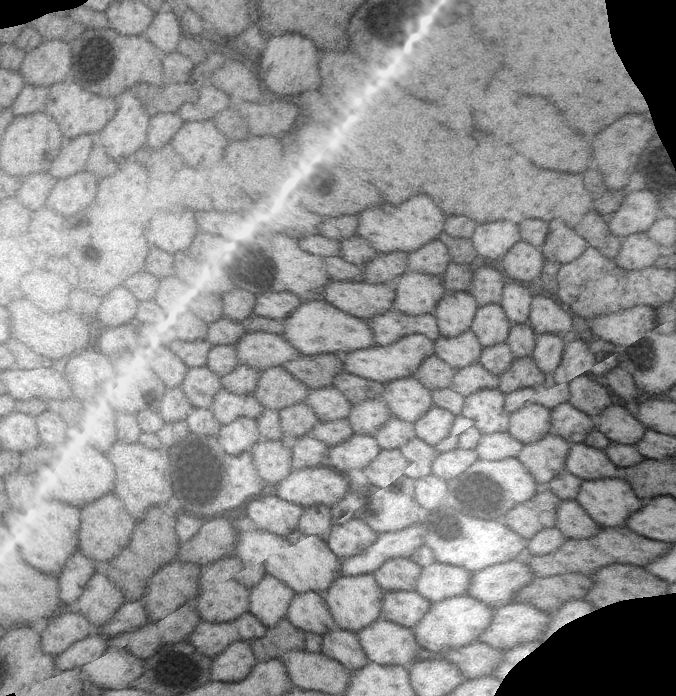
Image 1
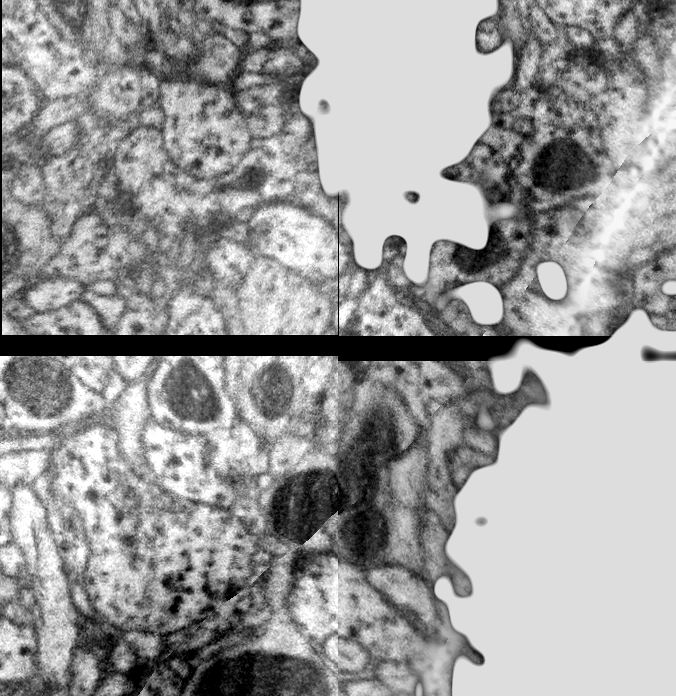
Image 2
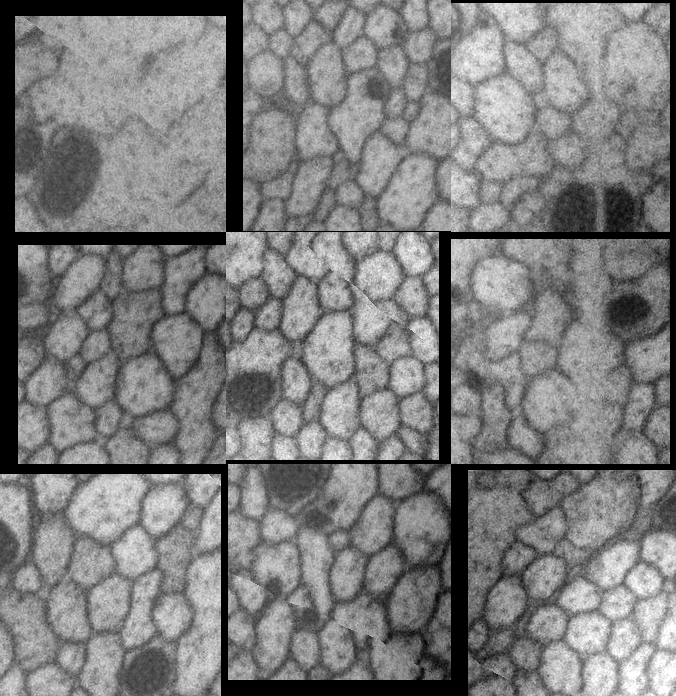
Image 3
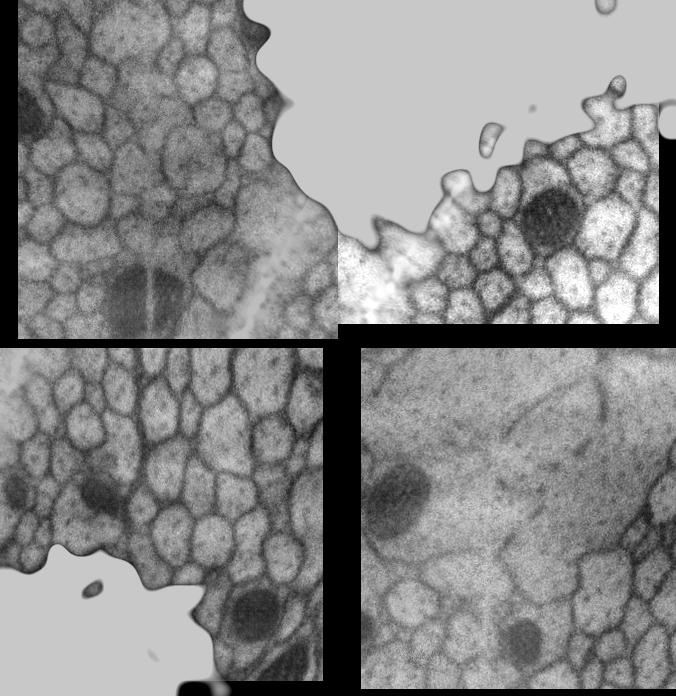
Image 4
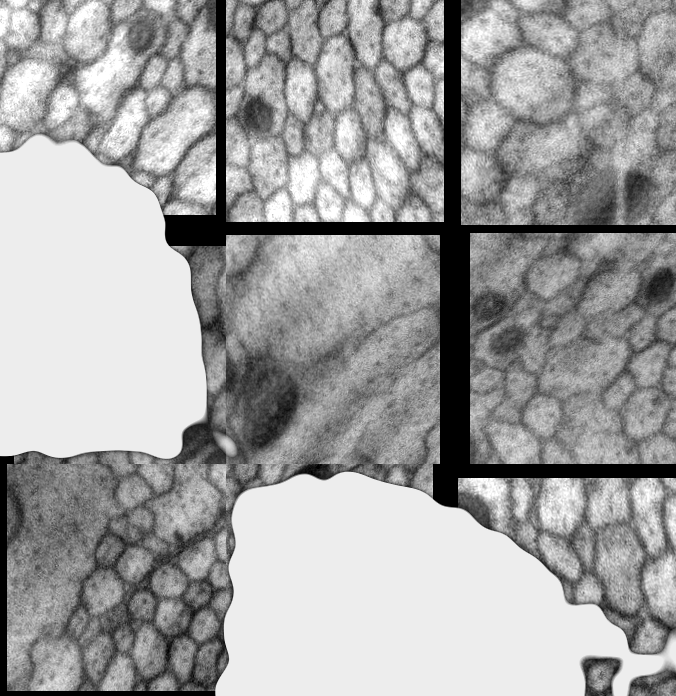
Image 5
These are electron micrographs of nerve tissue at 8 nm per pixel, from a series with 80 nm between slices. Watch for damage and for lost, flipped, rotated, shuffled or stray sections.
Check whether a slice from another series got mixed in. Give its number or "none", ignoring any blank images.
2

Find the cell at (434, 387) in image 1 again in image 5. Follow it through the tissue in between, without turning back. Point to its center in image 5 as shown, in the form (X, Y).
(395, 2)

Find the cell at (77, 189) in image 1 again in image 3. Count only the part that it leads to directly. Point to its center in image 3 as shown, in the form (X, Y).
(565, 90)

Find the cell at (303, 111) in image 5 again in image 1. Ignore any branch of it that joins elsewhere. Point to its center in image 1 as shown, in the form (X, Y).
(274, 307)

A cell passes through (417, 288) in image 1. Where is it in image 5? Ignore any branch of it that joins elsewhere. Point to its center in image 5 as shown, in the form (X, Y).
(121, 680)

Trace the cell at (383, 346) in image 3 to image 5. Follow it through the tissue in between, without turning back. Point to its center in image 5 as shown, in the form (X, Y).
(392, 81)

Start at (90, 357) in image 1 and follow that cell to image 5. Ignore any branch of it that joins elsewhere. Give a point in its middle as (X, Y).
(64, 105)

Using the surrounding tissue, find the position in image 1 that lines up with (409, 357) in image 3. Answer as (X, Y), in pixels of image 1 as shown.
(351, 408)

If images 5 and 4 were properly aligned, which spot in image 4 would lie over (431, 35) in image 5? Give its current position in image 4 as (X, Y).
(450, 247)

